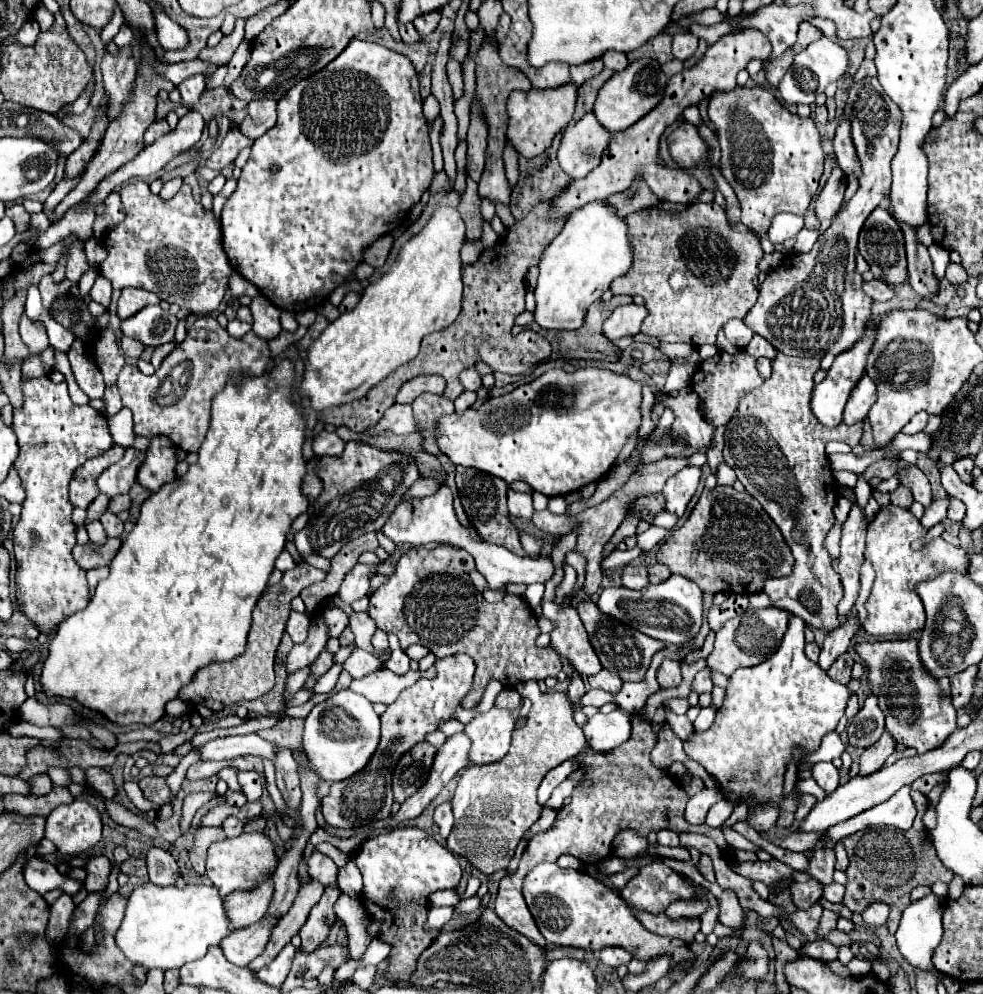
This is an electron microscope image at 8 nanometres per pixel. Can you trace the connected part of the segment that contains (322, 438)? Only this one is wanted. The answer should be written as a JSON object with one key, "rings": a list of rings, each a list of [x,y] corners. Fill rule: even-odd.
{"rings":[[[319,433],[313,441],[313,451],[315,455],[341,455],[345,451],[345,441],[337,433]]]}

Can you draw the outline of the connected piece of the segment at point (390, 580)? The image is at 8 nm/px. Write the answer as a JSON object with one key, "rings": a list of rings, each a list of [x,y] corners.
{"rings":[[[439,545],[431,551],[419,547],[409,549],[403,553],[395,565],[395,573],[387,577],[387,583],[375,589],[369,597],[369,615],[375,619],[377,627],[385,633],[395,633],[401,641],[401,649],[407,649],[413,643],[419,643],[427,647],[437,659],[465,653],[475,661],[475,681],[469,695],[463,697],[461,705],[465,709],[477,707],[477,703],[483,697],[485,687],[489,681],[499,681],[507,689],[515,689],[517,683],[525,681],[543,681],[547,677],[557,677],[561,671],[561,659],[557,655],[551,655],[551,651],[537,649],[535,639],[539,635],[537,619],[531,611],[531,607],[519,597],[519,595],[505,595],[503,601],[487,603],[483,595],[473,587],[469,579],[469,571],[475,569],[471,555],[459,555],[457,549],[449,545]]]}

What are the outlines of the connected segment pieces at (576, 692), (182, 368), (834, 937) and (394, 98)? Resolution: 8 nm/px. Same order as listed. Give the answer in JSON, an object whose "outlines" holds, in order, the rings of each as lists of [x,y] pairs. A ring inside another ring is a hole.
{"outlines":[[[[573,671],[573,677],[571,677],[571,685],[569,685],[569,689],[567,689],[567,695],[569,695],[569,699],[573,701],[573,709],[575,709],[575,711],[581,711],[579,701],[581,701],[581,697],[585,695],[585,685],[583,685],[581,675],[577,675],[577,671]]],[[[205,315],[193,323],[185,341],[163,359],[153,375],[141,375],[137,365],[125,365],[117,379],[117,387],[123,405],[133,411],[135,435],[165,435],[179,449],[197,453],[209,429],[211,399],[225,387],[227,377],[237,371],[263,375],[271,361],[267,339],[253,335],[253,331],[241,339],[233,339],[215,317]]],[[[833,929],[833,931],[829,931],[827,933],[827,937],[823,937],[823,939],[827,939],[829,943],[834,945],[847,945],[851,946],[855,941],[849,937],[849,935],[845,935],[845,933],[841,933],[841,931],[837,931],[837,929]]],[[[353,39],[349,43],[349,47],[345,47],[345,51],[337,59],[333,59],[327,67],[323,67],[319,73],[313,73],[309,79],[297,83],[297,87],[289,89],[287,95],[283,99],[279,99],[279,103],[277,103],[277,111],[279,111],[277,125],[253,143],[251,157],[243,167],[237,189],[227,199],[227,203],[221,211],[223,249],[229,257],[231,267],[239,275],[243,275],[247,281],[251,281],[261,291],[261,295],[265,295],[281,311],[299,313],[299,311],[315,309],[317,305],[321,305],[337,285],[351,279],[353,269],[361,263],[363,249],[367,249],[367,245],[371,245],[377,237],[395,231],[405,221],[411,207],[415,203],[419,203],[421,195],[431,185],[435,169],[433,169],[431,143],[429,143],[429,133],[427,133],[421,105],[423,105],[423,101],[419,97],[419,83],[417,83],[415,67],[409,63],[409,59],[397,51],[383,47],[383,45],[361,41],[361,39]],[[273,165],[277,165],[281,169],[277,173],[273,173],[269,169]]]]}

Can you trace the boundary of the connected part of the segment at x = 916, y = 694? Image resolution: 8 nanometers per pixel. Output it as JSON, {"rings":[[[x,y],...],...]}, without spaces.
{"rings":[[[877,641],[877,643],[863,643],[855,647],[861,655],[865,667],[867,667],[867,681],[871,685],[871,691],[879,697],[879,705],[885,711],[885,725],[887,731],[895,737],[897,743],[903,743],[907,747],[915,747],[917,753],[925,753],[931,749],[941,747],[941,743],[947,741],[947,737],[957,729],[955,723],[955,707],[951,705],[951,699],[941,699],[941,689],[937,687],[937,681],[925,671],[921,671],[921,663],[917,663],[917,641]]]}

